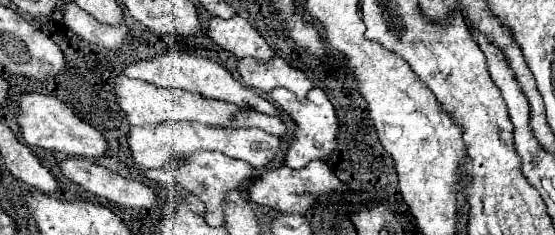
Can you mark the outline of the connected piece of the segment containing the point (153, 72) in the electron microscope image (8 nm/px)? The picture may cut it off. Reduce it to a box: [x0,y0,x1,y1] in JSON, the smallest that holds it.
[122,51,278,115]

